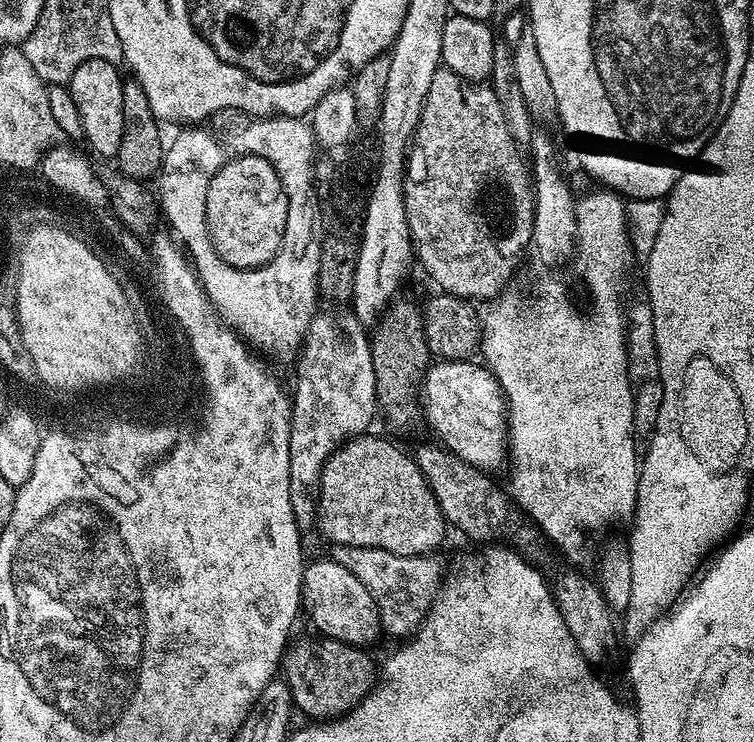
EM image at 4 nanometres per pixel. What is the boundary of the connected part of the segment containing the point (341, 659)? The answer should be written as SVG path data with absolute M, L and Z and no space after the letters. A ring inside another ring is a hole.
M308 638L303 641L308 648L308 654L304 654L302 658L308 660L302 662L302 668L298 668L296 689L292 694L296 698L306 694L304 712L320 722L325 718L336 718L351 712L372 691L374 679L372 680L372 660L364 653L367 651L363 647L344 644L340 640L315 639Z

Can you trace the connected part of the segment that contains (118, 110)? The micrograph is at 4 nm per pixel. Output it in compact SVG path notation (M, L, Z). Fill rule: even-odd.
M87 60L78 66L66 81L66 91L80 115L80 131L83 139L92 143L100 156L115 157L118 142L122 140L124 113L124 88L120 85L121 69L105 60Z

